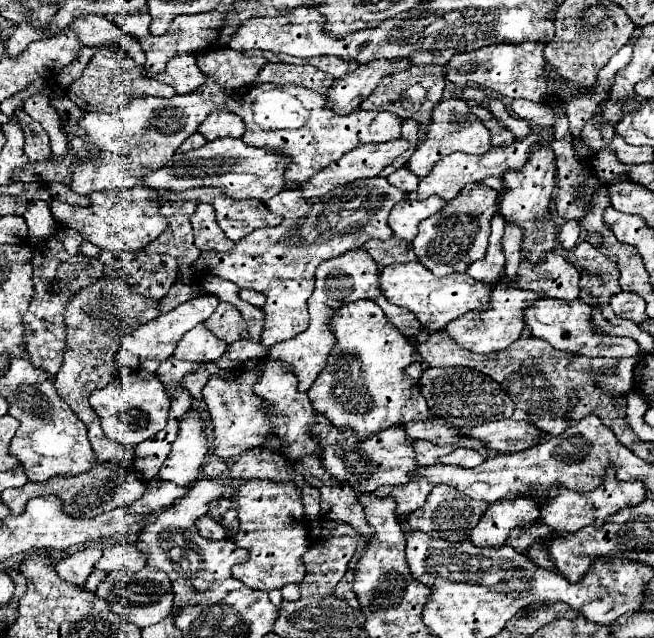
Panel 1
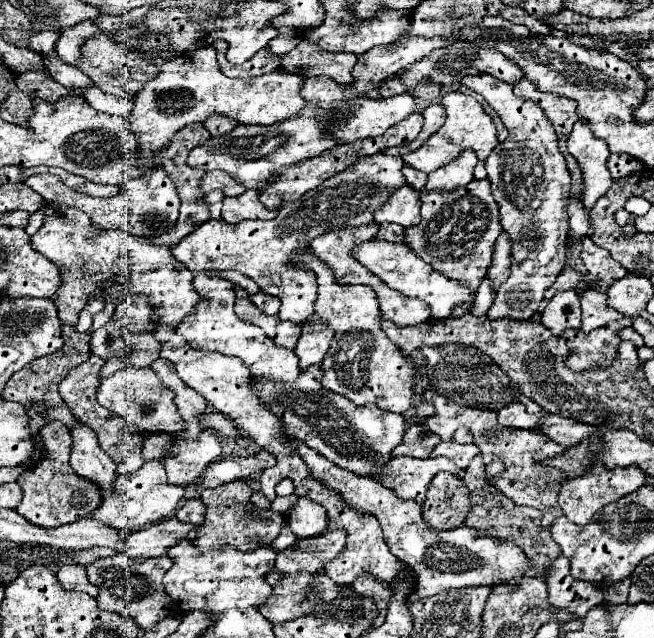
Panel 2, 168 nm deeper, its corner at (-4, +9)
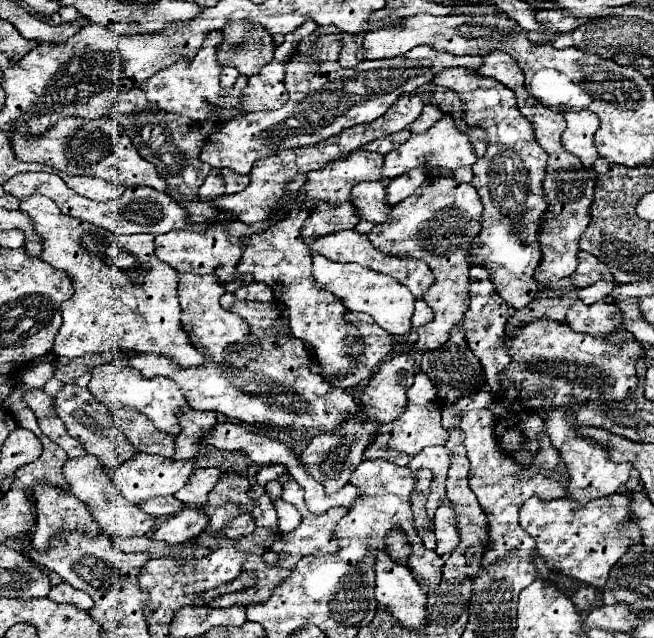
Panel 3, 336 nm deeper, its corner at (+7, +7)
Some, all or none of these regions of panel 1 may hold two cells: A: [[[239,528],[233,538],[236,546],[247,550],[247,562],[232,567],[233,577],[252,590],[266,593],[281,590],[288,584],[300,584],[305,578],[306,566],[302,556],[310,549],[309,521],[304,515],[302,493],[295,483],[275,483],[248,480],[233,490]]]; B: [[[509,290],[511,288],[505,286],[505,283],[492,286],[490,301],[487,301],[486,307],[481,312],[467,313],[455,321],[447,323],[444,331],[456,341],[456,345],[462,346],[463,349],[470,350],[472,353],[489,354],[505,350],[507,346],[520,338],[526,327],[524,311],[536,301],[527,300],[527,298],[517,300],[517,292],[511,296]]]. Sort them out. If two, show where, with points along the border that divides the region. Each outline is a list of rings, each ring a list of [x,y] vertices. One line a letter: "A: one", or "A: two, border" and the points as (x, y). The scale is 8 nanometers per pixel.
A: one
B: one

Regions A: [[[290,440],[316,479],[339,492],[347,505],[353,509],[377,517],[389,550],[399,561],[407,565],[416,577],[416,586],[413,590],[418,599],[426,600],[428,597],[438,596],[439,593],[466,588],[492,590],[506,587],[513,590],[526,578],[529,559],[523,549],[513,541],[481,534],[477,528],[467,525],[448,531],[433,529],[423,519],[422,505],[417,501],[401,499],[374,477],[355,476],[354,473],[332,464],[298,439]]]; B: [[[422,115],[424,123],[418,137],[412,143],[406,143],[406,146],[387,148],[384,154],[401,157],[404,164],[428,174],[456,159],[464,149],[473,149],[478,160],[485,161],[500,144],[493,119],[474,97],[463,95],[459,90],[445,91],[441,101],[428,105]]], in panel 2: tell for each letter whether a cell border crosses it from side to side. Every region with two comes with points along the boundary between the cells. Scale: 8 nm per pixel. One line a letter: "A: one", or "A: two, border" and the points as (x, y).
A: one
B: two, border (440, 102), (444, 108), (445, 119), (427, 140), (403, 158)

